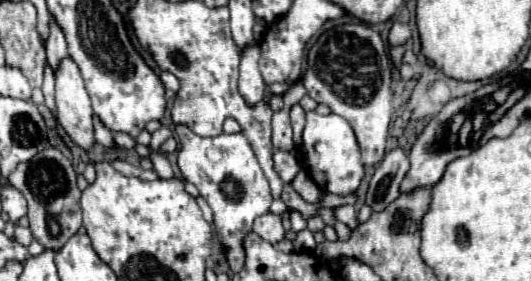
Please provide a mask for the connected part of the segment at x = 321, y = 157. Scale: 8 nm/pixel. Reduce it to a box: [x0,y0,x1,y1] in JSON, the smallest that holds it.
[300,112,364,196]

